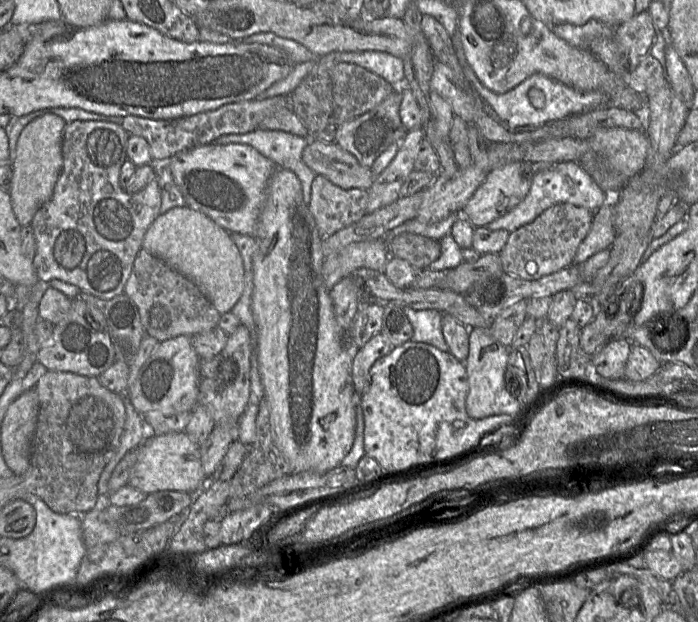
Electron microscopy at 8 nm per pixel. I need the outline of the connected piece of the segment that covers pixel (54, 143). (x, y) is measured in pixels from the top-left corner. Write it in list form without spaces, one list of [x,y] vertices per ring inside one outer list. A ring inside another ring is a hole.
[[[46,113],[28,123],[18,138],[9,195],[12,210],[21,227],[30,225],[38,209],[53,195],[63,169],[62,141],[66,125],[62,117]]]

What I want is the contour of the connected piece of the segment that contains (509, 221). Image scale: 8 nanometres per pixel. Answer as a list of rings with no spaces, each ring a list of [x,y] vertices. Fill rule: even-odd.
[[[559,162],[534,172],[529,193],[523,201],[510,212],[485,227],[490,230],[504,229],[511,233],[521,226],[531,223],[545,210],[556,204],[569,203],[596,212],[601,206],[611,201],[613,199],[606,196],[606,193],[577,162]]]

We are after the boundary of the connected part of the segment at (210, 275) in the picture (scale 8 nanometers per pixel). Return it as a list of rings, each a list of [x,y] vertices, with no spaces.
[[[187,206],[160,214],[146,231],[142,248],[189,278],[220,314],[230,312],[243,292],[243,261],[230,233]]]

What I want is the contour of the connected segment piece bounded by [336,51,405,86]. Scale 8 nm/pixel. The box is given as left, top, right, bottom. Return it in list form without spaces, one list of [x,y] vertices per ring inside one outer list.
[[[382,51],[336,52],[337,62],[354,63],[394,86],[405,86],[404,61]]]

